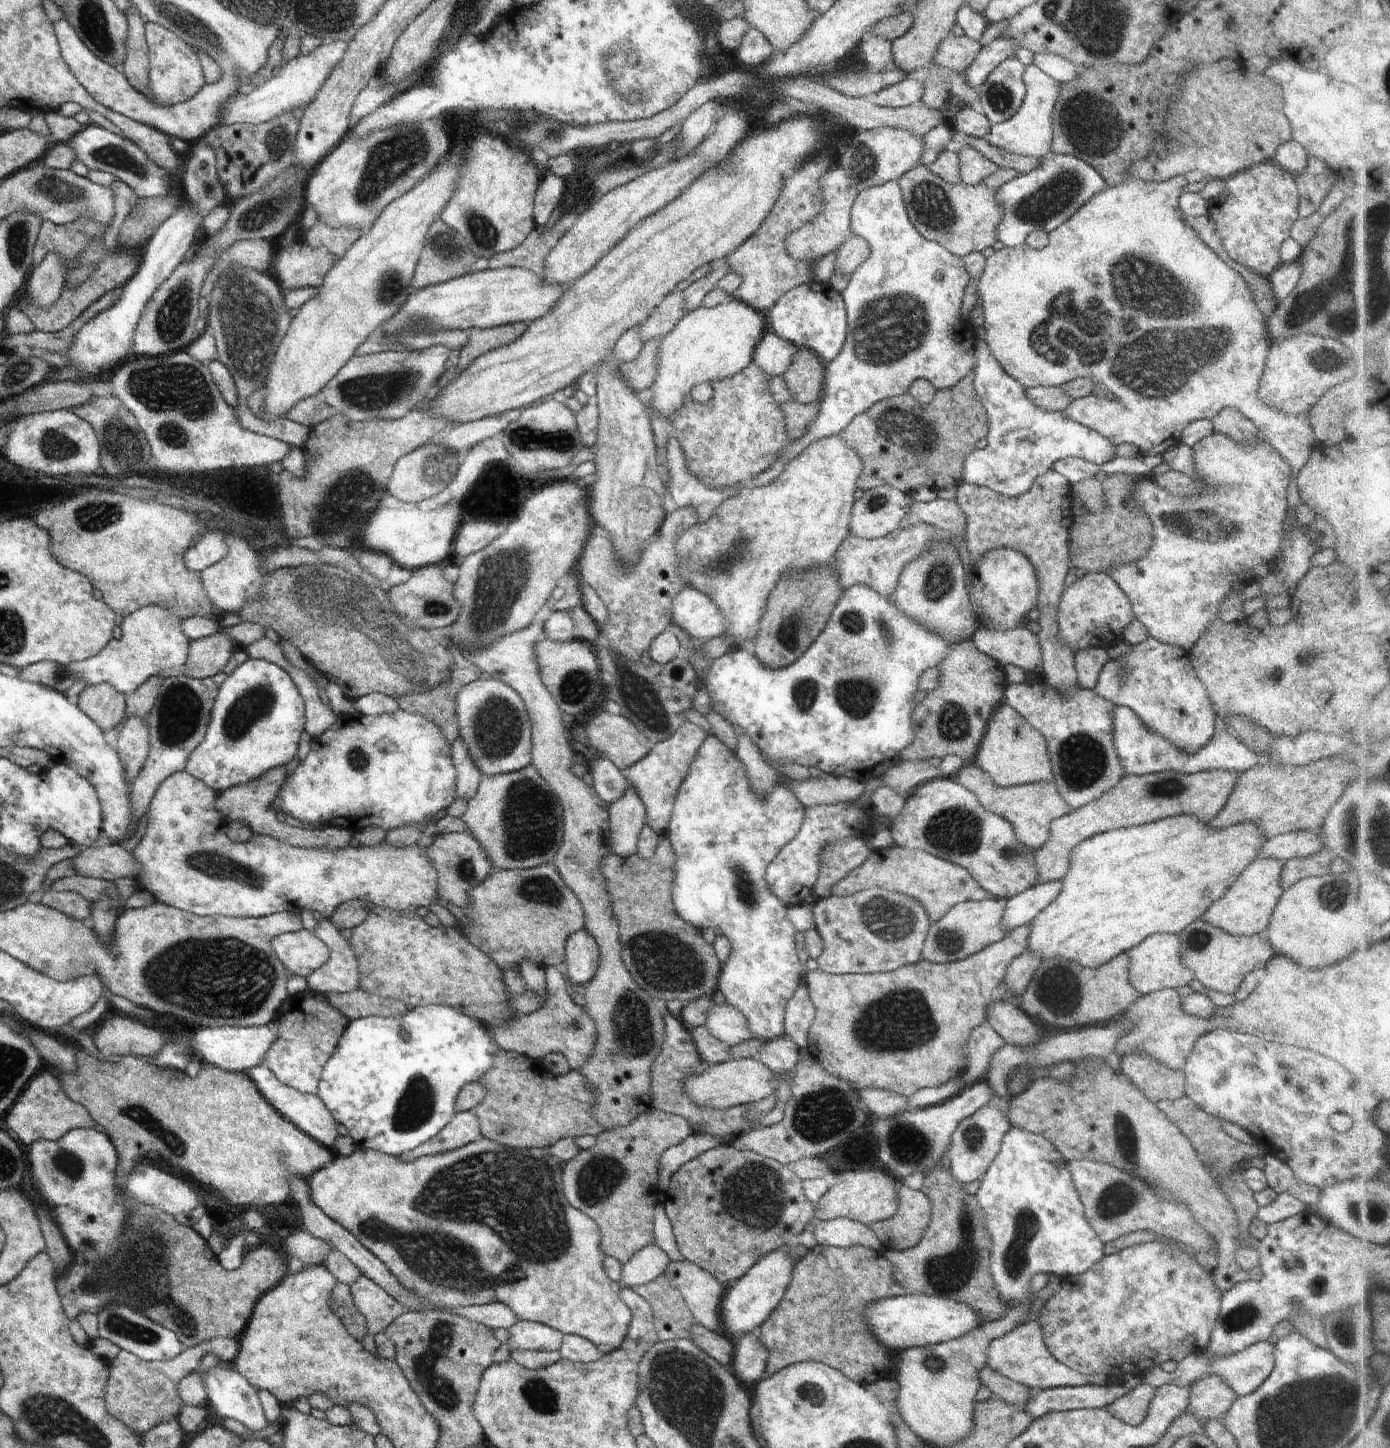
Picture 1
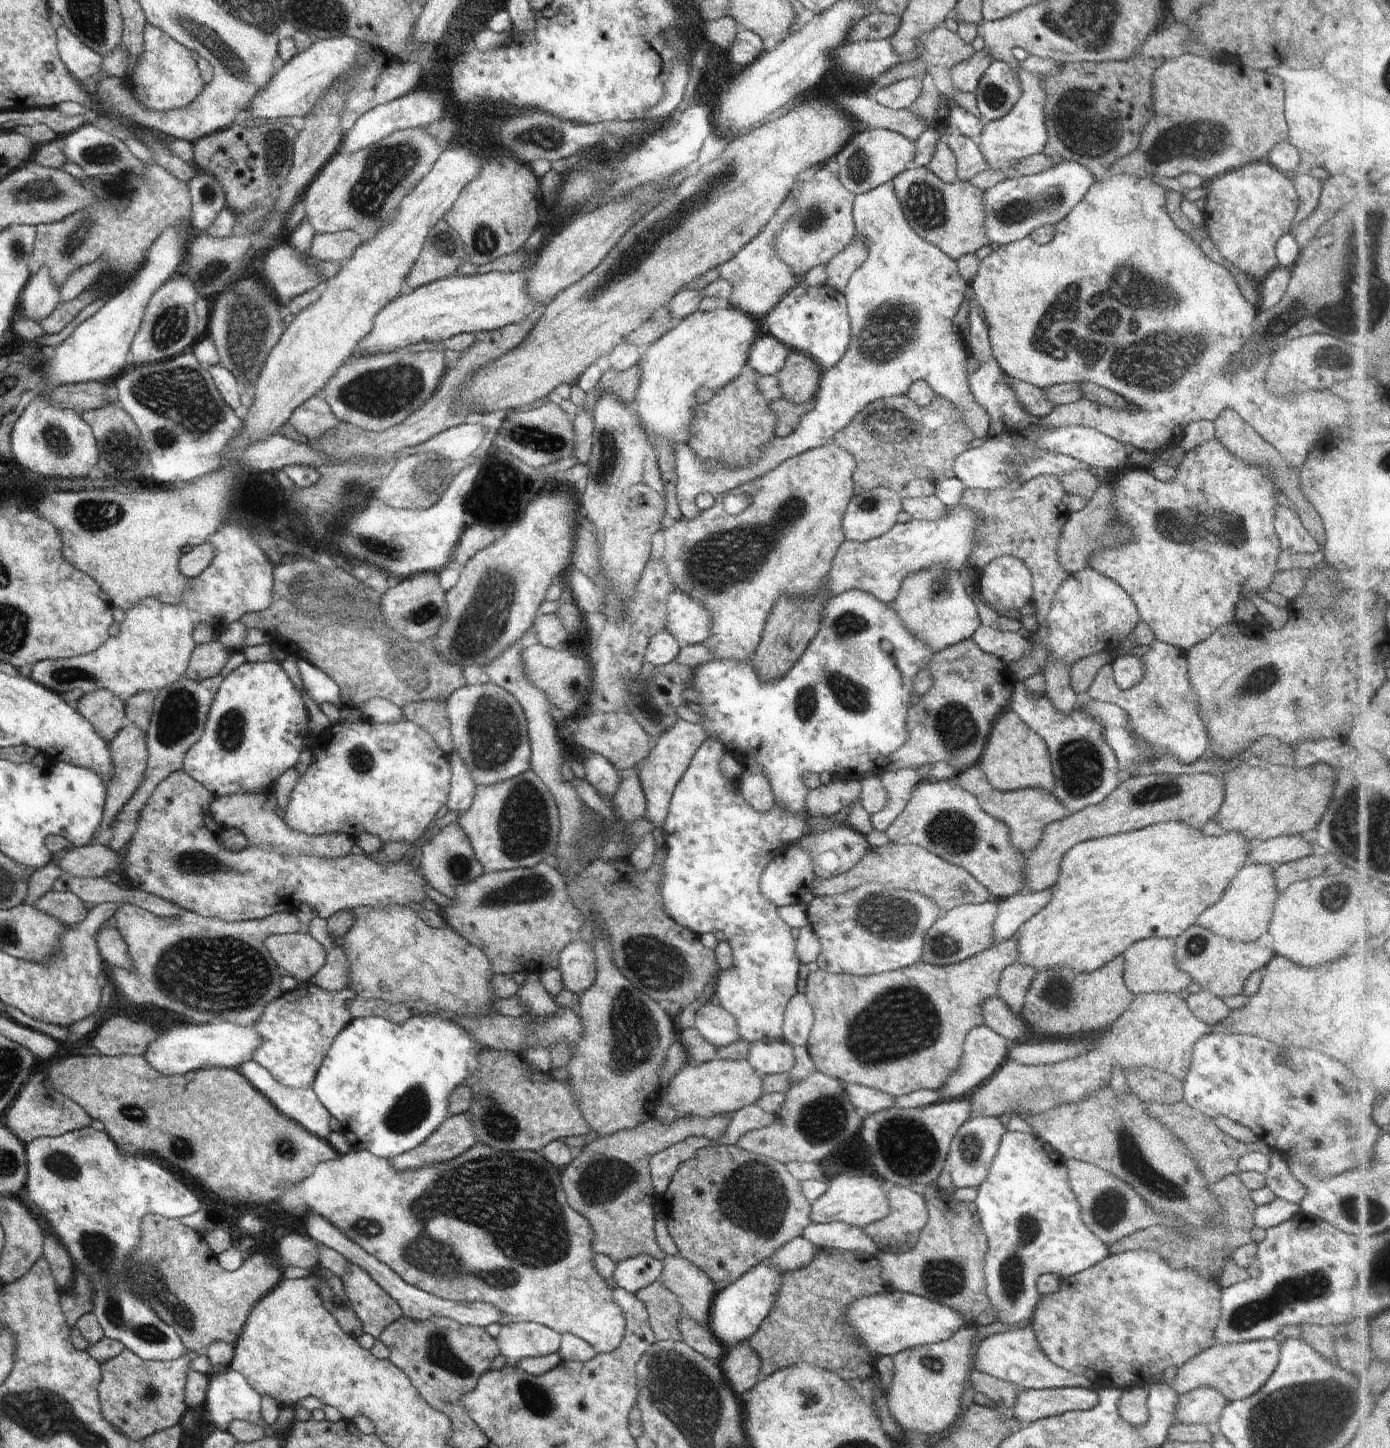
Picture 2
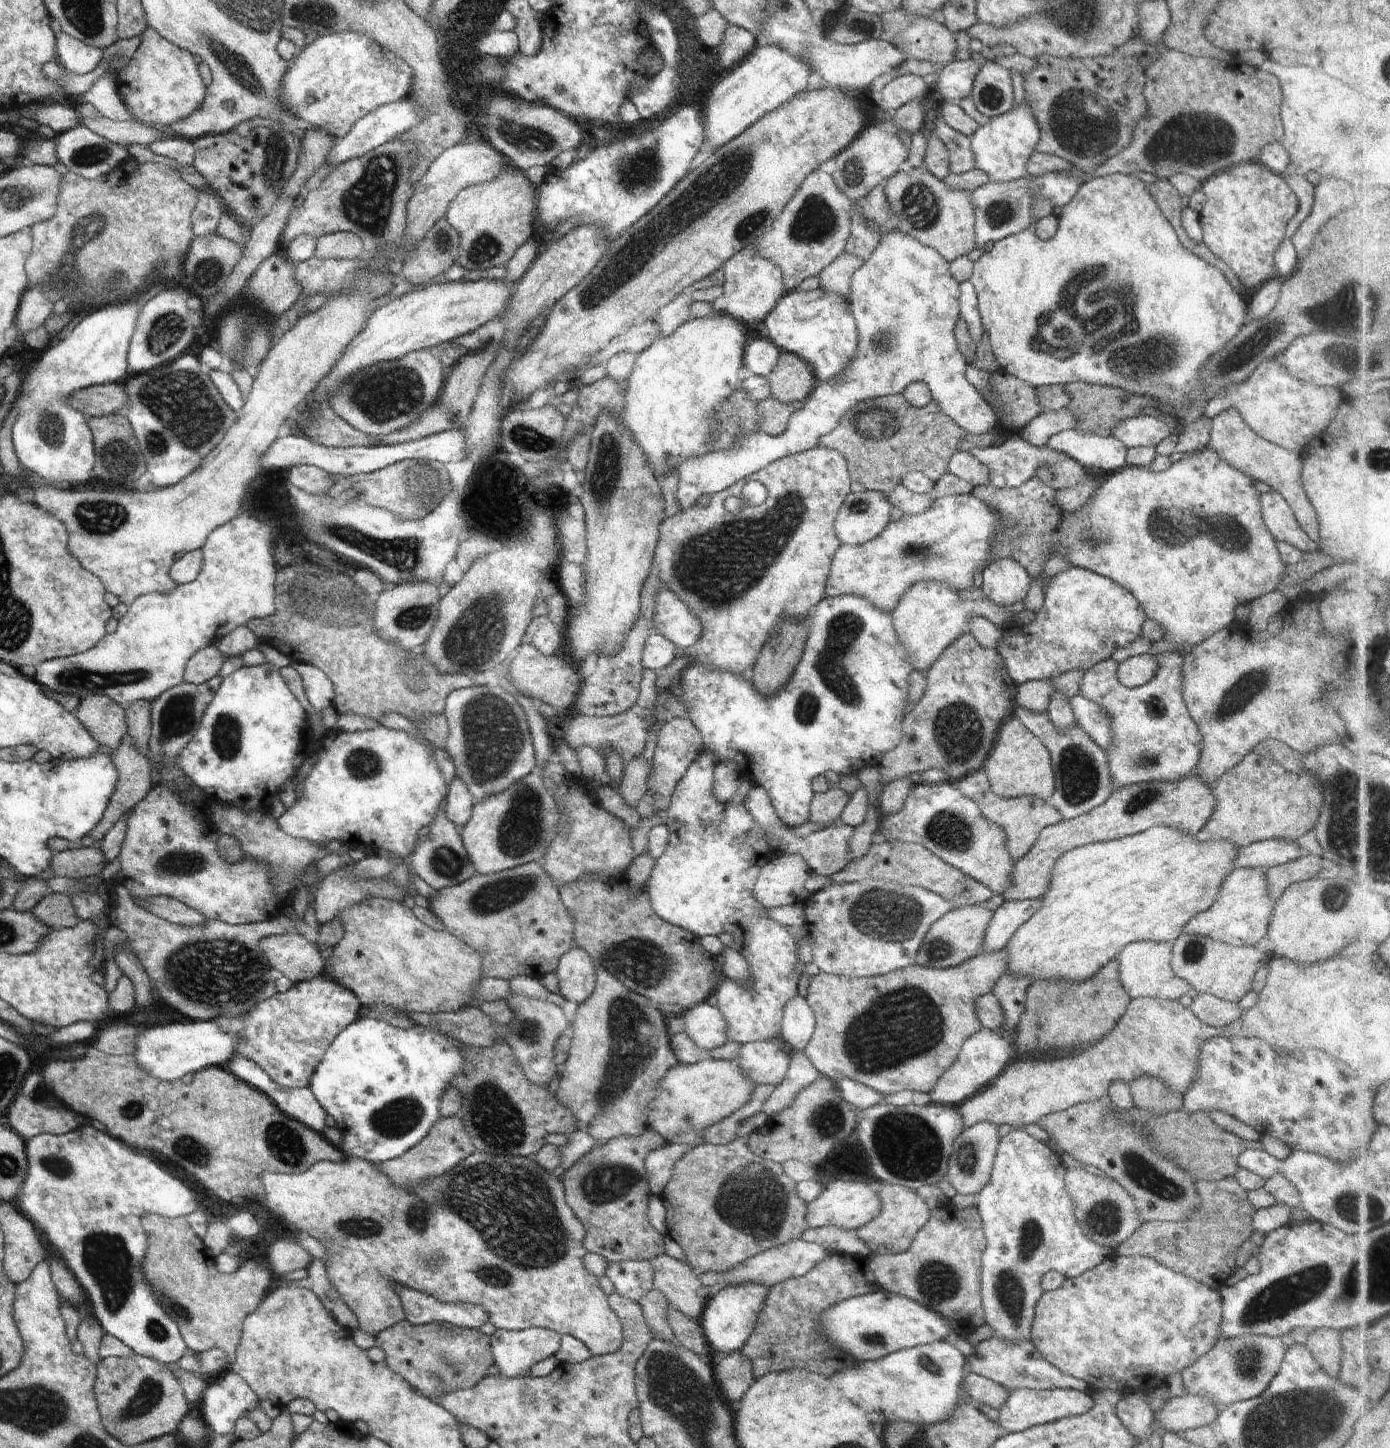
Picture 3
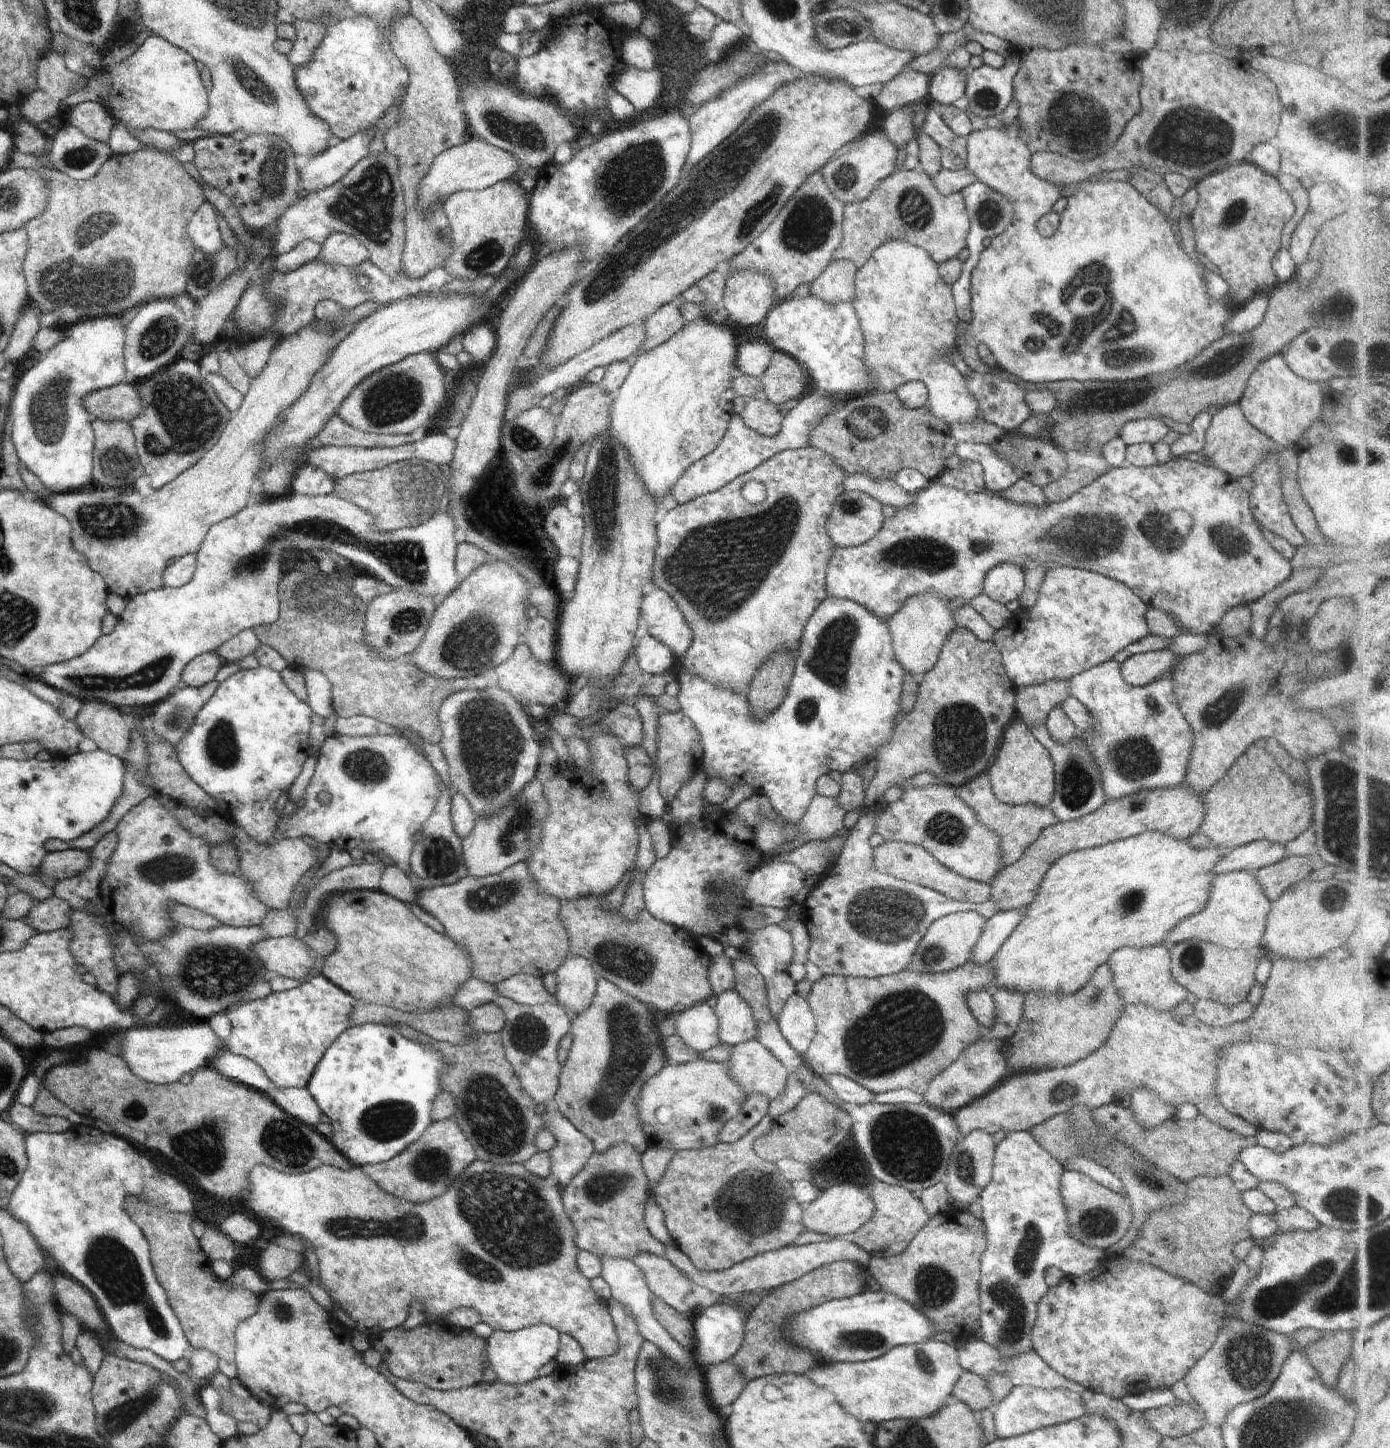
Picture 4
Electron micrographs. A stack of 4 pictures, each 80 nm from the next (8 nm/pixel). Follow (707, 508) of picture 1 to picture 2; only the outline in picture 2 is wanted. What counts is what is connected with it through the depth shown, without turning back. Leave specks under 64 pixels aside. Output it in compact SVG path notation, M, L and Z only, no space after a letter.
M886 181L868 192L855 195L853 221L858 239L862 239L869 251L866 262L853 272L846 288L841 292L847 302L851 324L851 337L844 356L829 369L821 371L819 390L813 398L813 408L801 416L796 430L787 437L776 437L765 443L761 457L744 467L730 468L723 463L714 467L702 463L686 443L674 443L675 470L678 475L676 498L680 512L687 519L695 519L702 512L696 505L698 494L710 494L716 498L740 485L752 482L768 471L774 470L785 460L800 456L807 450L824 446L843 429L865 406L886 397L906 395L914 381L926 381L936 395L947 398L957 406L962 421L974 433L975 438L986 438L989 427L987 411L974 402L966 376L966 361L971 356L964 339L952 330L952 320L963 301L966 281L957 271L957 261L947 257L936 245L926 242L908 224L892 181Z

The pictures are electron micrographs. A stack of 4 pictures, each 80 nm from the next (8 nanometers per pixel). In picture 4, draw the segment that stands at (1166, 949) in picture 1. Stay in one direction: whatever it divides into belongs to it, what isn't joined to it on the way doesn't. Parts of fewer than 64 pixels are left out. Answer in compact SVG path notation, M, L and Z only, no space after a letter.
M1166 946L1150 948L1119 948L1110 955L1108 964L1113 972L1113 981L1126 1005L1142 1003L1153 1006L1159 1011L1175 1008L1186 1000L1188 991L1176 984L1170 971L1170 954Z

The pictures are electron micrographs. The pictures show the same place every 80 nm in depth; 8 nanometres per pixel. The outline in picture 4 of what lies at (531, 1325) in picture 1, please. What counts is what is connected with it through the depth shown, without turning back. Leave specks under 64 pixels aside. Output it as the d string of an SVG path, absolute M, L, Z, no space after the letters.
M534 1325L525 1329L509 1333L495 1330L487 1338L488 1367L496 1372L498 1380L506 1384L519 1385L530 1382L539 1376L539 1368L554 1361L559 1351L560 1333L548 1325Z

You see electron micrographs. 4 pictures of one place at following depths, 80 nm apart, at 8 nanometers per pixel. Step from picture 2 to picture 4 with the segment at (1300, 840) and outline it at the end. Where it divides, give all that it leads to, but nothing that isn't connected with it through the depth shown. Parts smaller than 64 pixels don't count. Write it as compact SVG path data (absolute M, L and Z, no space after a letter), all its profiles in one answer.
M1252 842L1248 846L1235 848L1224 855L1222 862L1214 868L1216 874L1220 872L1230 872L1230 870L1258 870L1258 868L1269 867L1270 865L1280 862L1290 853L1284 845L1280 843Z

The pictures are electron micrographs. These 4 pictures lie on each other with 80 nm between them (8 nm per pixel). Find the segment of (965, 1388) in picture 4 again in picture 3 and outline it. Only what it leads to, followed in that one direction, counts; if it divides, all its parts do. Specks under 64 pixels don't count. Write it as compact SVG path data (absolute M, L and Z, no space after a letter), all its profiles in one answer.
M972 1371L964 1379L961 1390L968 1392L972 1403L982 1402L996 1409L1001 1409L1006 1404L1010 1394L1004 1385Z

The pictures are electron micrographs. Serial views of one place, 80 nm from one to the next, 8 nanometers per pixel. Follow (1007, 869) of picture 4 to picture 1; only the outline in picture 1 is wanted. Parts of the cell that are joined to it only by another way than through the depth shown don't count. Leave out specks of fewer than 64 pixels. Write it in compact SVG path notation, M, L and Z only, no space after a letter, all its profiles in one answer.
M1209 770L1197 773L1184 774L1181 772L1164 771L1161 773L1150 773L1145 775L1125 774L1102 798L1089 802L1080 808L1073 809L1072 812L1052 820L1050 827L1050 838L1033 852L1037 866L1037 882L1045 883L1050 881L1062 880L1071 865L1071 850L1083 840L1105 833L1120 827L1131 827L1141 825L1166 817L1173 817L1179 814L1194 815L1201 821L1209 823L1224 808L1230 793L1234 790L1239 777L1238 771Z

